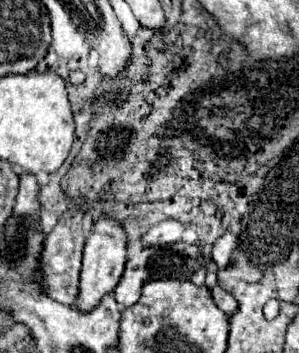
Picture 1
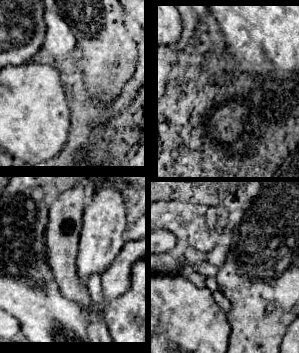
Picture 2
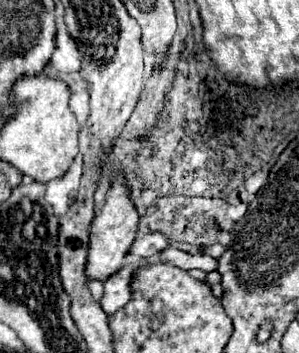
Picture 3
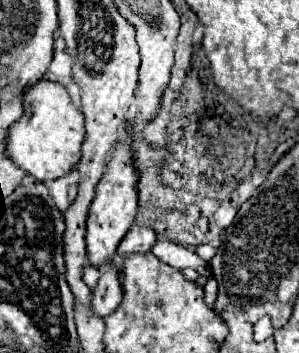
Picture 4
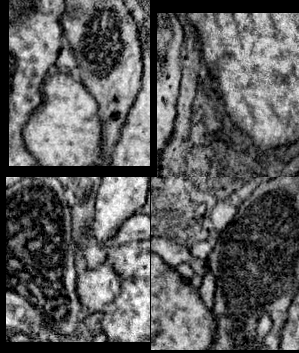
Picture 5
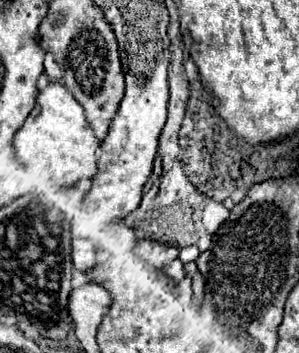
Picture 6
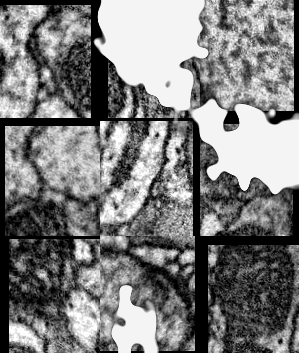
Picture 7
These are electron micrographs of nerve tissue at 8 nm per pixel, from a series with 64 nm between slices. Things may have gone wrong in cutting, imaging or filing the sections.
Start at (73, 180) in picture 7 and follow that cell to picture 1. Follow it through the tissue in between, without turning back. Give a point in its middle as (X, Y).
(27, 121)

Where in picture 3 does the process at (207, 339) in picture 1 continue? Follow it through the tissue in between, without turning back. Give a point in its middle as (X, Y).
(172, 331)

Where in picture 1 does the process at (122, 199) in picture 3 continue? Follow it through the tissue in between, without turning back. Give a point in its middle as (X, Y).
(104, 256)

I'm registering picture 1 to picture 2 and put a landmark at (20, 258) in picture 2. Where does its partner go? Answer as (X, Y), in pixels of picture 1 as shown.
(28, 267)

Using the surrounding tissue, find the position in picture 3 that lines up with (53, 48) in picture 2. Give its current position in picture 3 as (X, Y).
(62, 59)

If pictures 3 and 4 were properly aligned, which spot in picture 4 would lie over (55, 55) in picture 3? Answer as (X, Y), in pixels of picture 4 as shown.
(53, 56)

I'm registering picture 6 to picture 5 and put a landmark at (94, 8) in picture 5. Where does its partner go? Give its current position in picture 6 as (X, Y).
(82, 15)

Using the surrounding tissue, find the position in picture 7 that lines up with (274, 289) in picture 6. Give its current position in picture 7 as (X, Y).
(282, 301)

